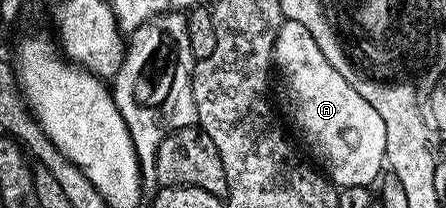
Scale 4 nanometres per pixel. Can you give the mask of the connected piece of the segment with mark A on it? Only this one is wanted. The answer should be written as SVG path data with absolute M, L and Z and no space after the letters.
M285 20L280 26L274 39L272 60L275 72L280 72L288 84L292 117L304 132L313 155L320 160L319 168L337 187L371 186L381 176L380 168L386 165L386 123L382 123L382 115L334 71L313 36L301 24Z

